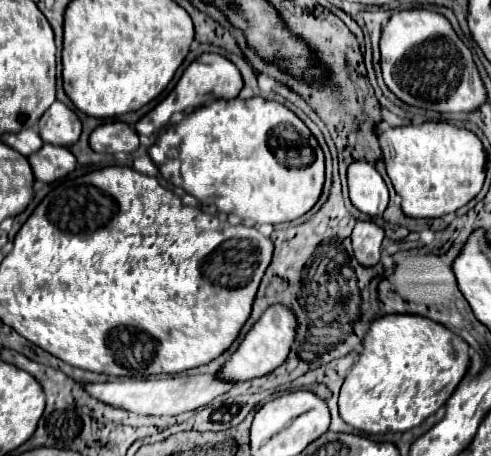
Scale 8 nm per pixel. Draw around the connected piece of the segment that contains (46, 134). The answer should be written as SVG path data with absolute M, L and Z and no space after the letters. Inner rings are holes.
M58 100L56 104L52 104L50 114L44 112L44 116L40 118L40 138L44 142L68 148L78 142L80 134L82 134L80 118Z

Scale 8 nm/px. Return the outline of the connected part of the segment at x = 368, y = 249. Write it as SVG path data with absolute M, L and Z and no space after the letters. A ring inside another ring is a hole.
M358 222L352 232L352 250L354 258L364 266L374 266L380 260L380 244L384 230L374 222Z

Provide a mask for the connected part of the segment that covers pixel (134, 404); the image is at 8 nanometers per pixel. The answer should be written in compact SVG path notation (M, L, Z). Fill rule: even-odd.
M216 374L202 376L170 376L160 380L128 380L128 382L108 382L108 384L86 384L86 392L110 406L120 406L134 414L154 414L154 416L178 416L210 404L216 396L234 388L234 382L220 380Z

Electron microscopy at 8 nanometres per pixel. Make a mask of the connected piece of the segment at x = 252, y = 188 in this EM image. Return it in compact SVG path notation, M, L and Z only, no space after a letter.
M266 98L216 100L214 104L188 114L180 124L174 124L160 134L158 142L150 148L150 158L168 182L184 188L202 204L214 204L224 214L234 214L254 222L290 222L312 210L324 186L324 154L318 144L308 166L288 168L276 160L274 150L270 148L270 134L280 124L290 122L290 118L296 116L286 106Z

